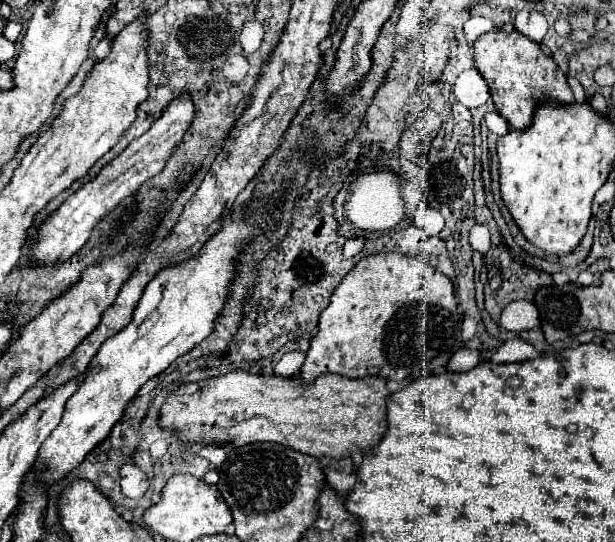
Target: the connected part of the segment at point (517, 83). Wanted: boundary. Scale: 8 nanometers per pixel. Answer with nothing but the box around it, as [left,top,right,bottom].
[474,28,574,130]

